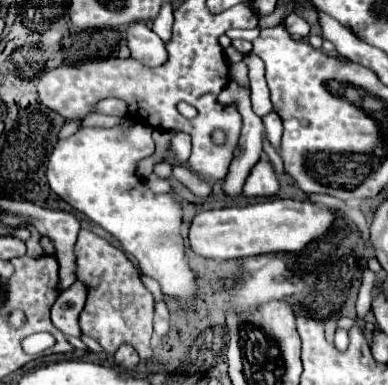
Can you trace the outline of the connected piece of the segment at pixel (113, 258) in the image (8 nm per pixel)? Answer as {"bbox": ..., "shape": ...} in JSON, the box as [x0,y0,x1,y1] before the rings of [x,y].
{"bbox":[76,230,152,360],"shape":[[[80,230],[76,242],[76,264],[76,278],[88,288],[88,300],[80,314],[82,332],[96,338],[106,352],[112,350],[114,354],[122,344],[130,344],[136,348],[142,360],[148,360],[152,356],[152,294],[142,284],[140,274],[130,258],[94,232]]]}

